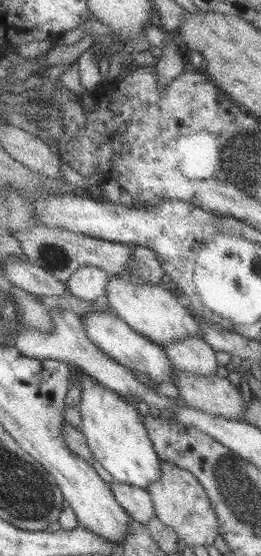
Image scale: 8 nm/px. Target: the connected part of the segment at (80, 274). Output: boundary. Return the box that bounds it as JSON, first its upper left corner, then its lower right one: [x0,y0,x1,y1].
[64,266,111,302]

